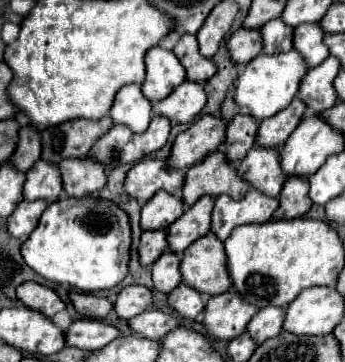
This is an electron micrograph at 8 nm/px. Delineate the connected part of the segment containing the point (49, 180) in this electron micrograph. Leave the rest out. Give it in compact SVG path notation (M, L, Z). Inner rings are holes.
M40 159L34 167L26 173L22 195L26 201L48 199L56 201L62 195L62 179L56 165Z

